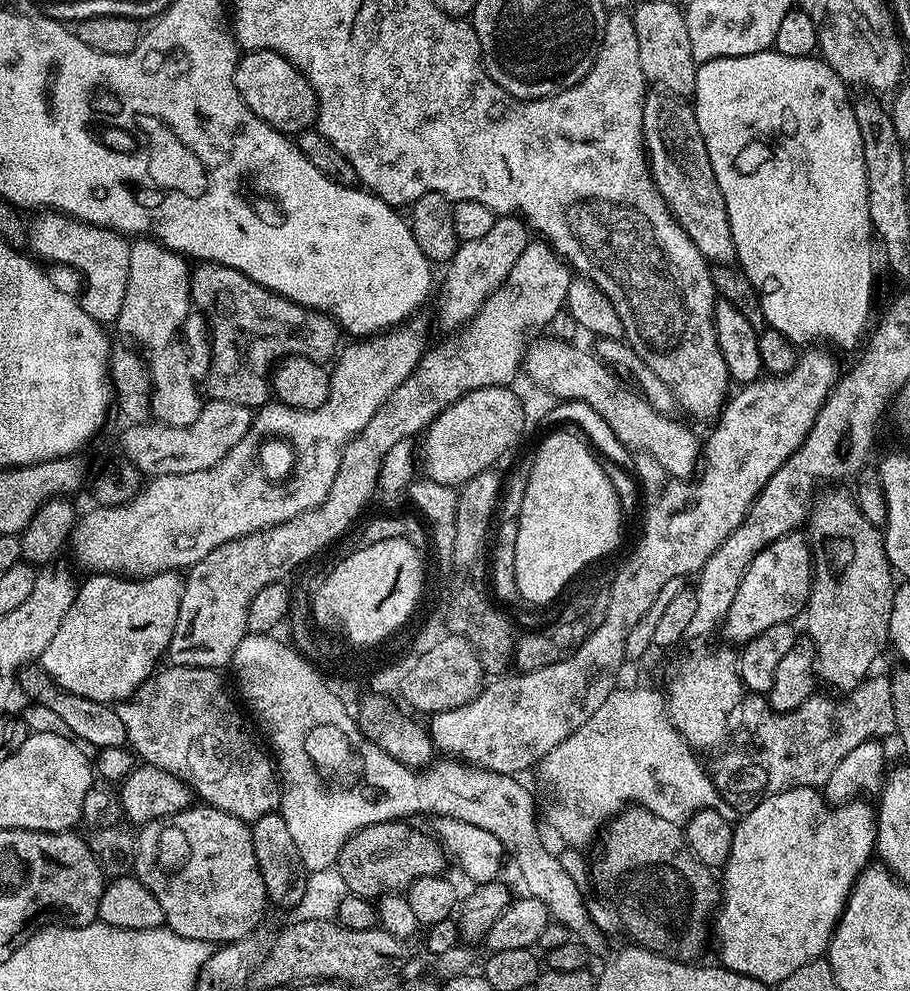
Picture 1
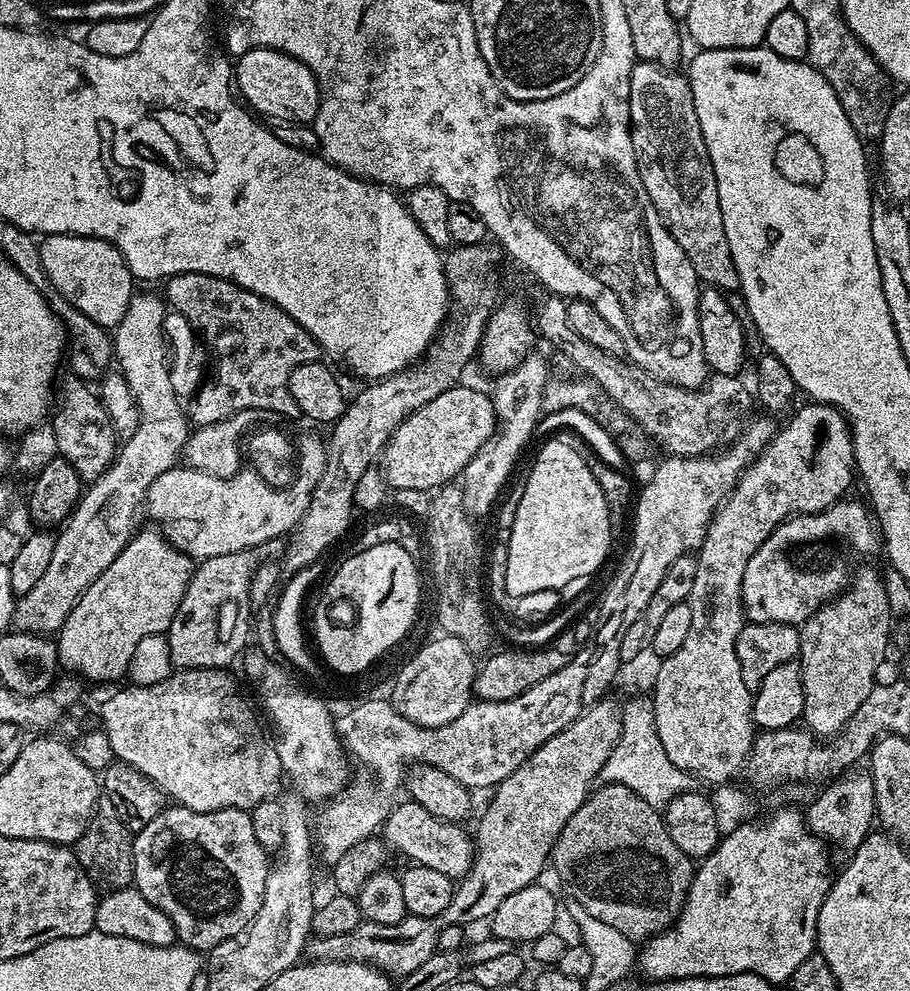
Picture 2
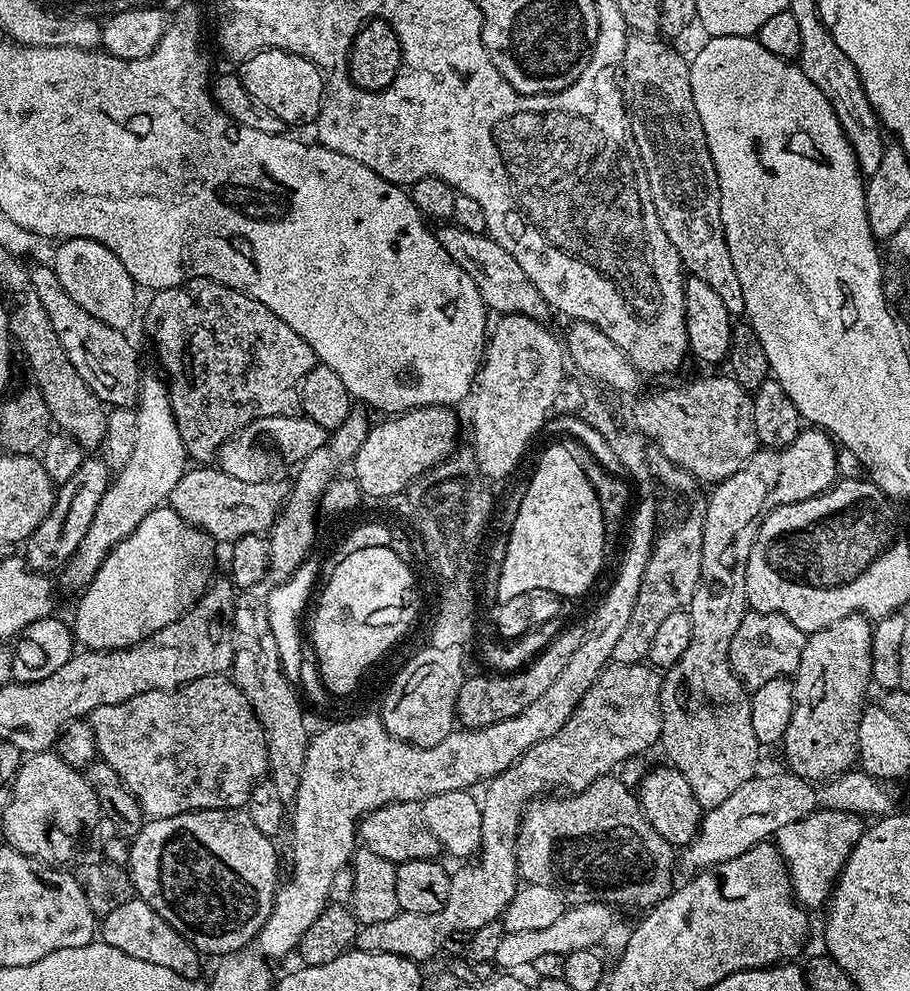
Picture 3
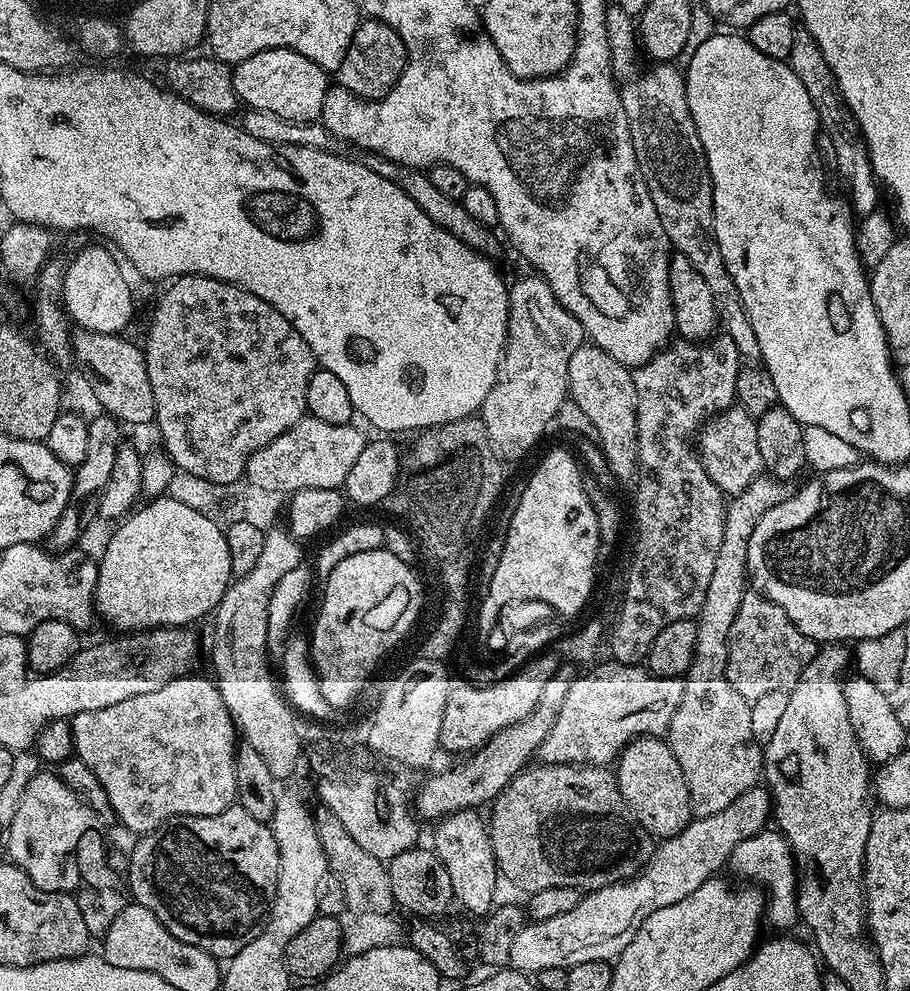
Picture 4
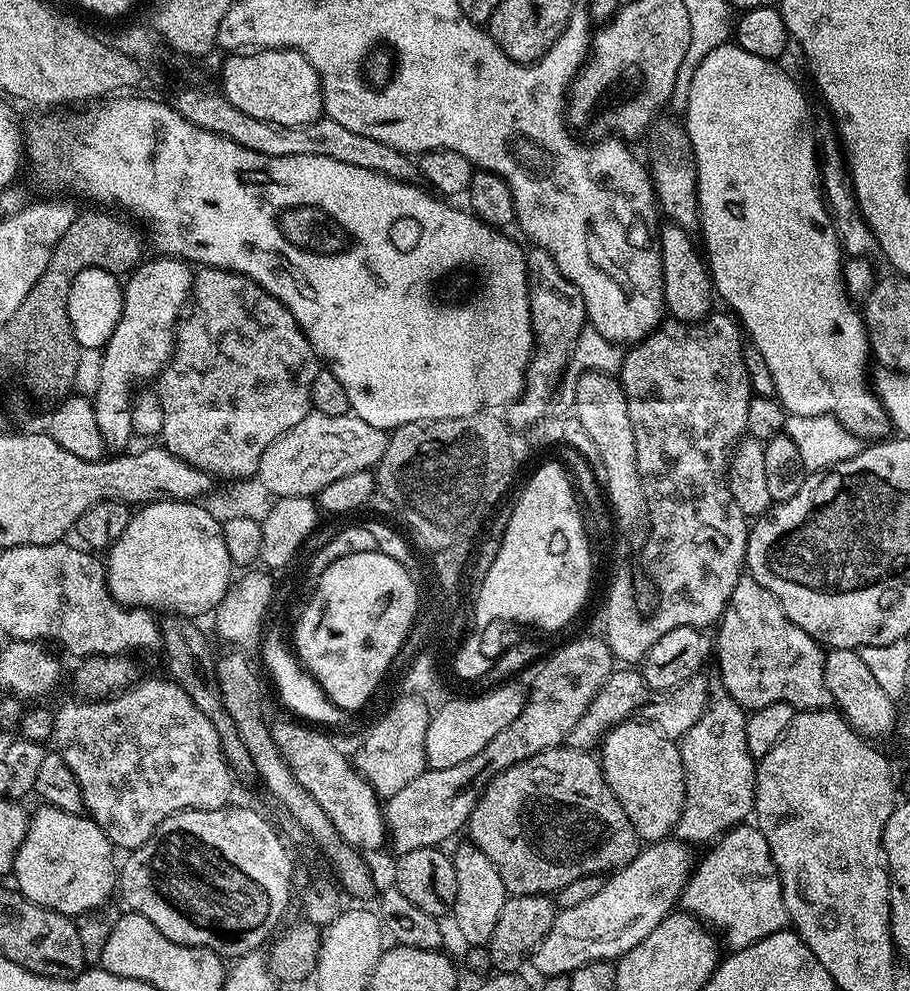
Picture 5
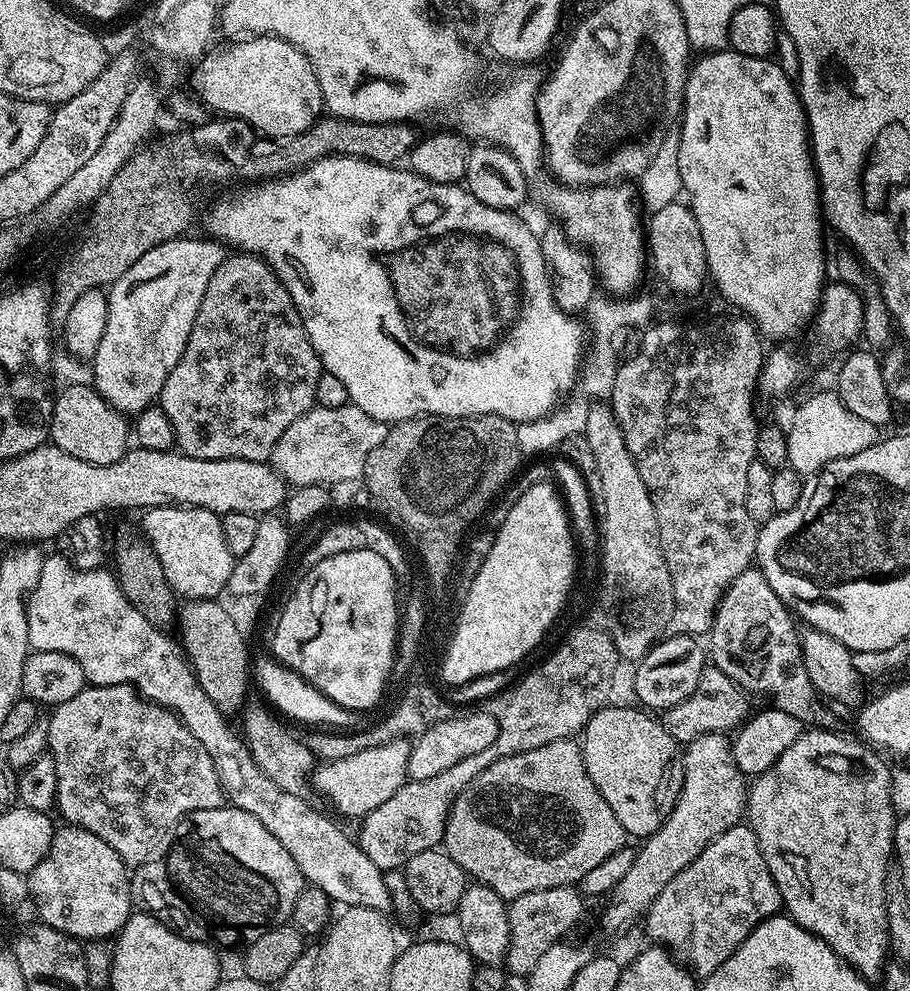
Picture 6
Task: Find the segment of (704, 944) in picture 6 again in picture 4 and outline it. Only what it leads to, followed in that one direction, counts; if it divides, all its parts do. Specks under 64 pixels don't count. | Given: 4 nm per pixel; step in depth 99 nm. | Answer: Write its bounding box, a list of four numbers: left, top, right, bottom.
[727,830,801,928]

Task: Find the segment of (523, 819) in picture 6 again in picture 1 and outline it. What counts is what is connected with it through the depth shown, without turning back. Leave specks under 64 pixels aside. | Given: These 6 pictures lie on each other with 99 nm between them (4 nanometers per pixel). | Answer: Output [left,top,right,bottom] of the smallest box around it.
[592,806,720,961]

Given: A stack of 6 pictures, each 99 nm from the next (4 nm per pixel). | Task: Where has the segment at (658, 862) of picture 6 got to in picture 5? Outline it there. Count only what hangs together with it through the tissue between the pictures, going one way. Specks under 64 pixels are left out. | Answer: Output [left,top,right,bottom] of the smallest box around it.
[674,694,757,846]

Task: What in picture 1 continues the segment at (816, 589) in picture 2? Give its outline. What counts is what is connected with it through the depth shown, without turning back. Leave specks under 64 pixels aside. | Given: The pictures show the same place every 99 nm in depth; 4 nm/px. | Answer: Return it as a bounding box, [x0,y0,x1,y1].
[723,531,813,646]

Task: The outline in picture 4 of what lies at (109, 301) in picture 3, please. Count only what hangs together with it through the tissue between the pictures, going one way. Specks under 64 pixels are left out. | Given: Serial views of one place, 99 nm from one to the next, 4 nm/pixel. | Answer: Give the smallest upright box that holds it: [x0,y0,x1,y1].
[62,247,132,334]

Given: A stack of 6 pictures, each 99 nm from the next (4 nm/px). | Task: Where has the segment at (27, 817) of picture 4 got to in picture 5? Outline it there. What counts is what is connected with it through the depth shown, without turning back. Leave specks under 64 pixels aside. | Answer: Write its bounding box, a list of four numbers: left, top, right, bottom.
[11,806,118,918]

